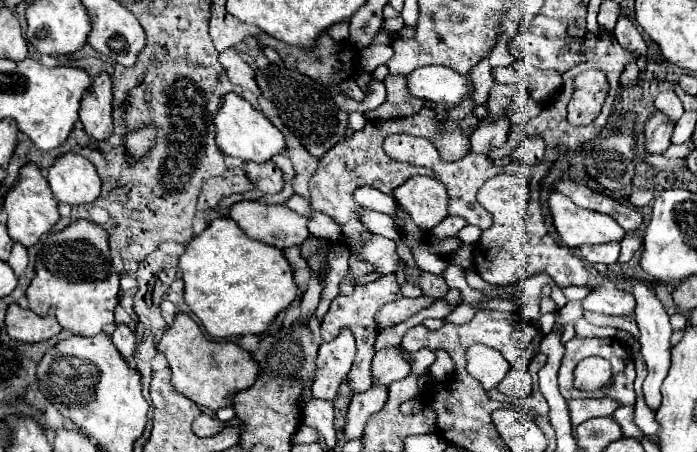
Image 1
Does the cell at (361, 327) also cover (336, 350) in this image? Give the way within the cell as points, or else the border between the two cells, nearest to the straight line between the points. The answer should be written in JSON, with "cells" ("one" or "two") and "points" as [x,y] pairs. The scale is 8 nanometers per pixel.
{"cells":"two","points":[[325,342],[332,341],[342,328],[348,327],[349,331],[352,331],[353,337],[356,339],[357,354],[347,377]]}

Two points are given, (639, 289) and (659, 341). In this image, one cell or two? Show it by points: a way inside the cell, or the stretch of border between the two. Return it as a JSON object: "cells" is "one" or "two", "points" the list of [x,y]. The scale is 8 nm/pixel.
{"cells":"one","points":[[658,340]]}

